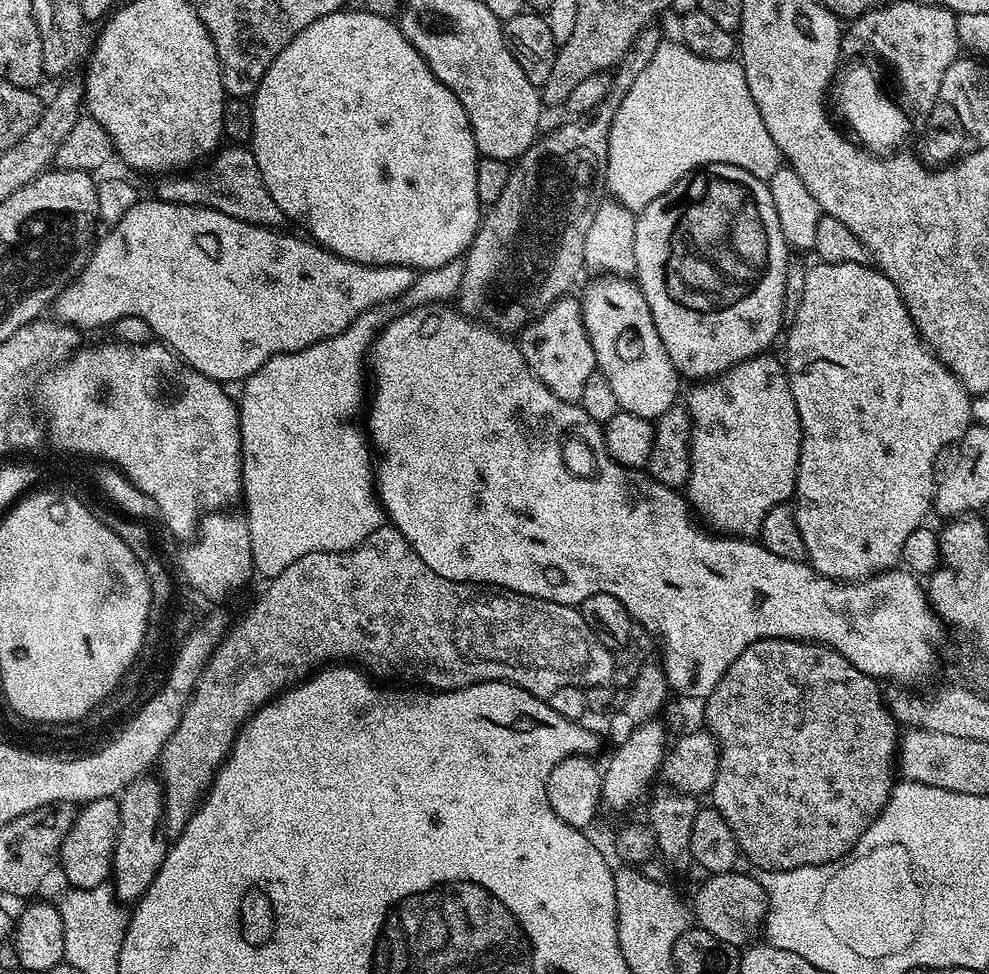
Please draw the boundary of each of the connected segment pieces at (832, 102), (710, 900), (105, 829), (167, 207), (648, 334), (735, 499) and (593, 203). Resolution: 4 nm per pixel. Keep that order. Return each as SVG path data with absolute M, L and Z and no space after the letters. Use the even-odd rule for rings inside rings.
M854 58L845 61L837 69L832 77L832 84L829 88L828 102L835 117L839 116L850 126L855 139L870 152L874 154L888 154L899 149L901 144L910 132L911 116L900 107L899 103L892 97L888 98L880 82L878 72L879 65L870 58Z
M740 871L717 872L704 878L708 880L701 882L696 897L690 900L690 912L695 923L714 934L714 938L722 938L722 942L737 946L748 946L761 935L768 899L755 875L747 876Z
M98 798L77 811L58 853L59 871L64 871L72 888L93 888L111 877L119 821L120 801L116 798Z
M140 198L121 221L111 225L106 231L108 233L104 237L101 235L95 241L88 265L80 271L79 276L71 284L67 284L58 294L54 305L55 319L59 320L61 324L68 324L71 328L85 330L84 328L100 328L103 324L114 323L115 320L124 320L127 316L137 316L156 335L153 337L159 343L168 345L185 364L198 370L206 378L221 382L229 382L228 380L243 382L250 374L254 374L254 370L258 370L258 366L270 362L270 358L274 358L278 354L297 352L308 346L314 346L326 338L342 334L346 330L346 326L355 322L366 310L392 302L388 300L399 301L412 289L412 283L417 278L417 273L406 266L350 262L346 258L335 256L333 252L326 250L311 238L305 238L303 235L300 235L301 237L291 236L290 233L284 231L275 228L259 228L250 222L230 218L230 214L222 214L213 208L171 204L155 198L149 198L149 200Z
M600 274L592 279L596 280L589 282L588 289L585 290L584 296L582 295L580 309L584 315L590 346L594 346L597 369L606 374L606 379L620 403L620 411L638 414L638 418L654 422L659 416L666 414L666 410L677 407L676 395L680 392L682 377L677 372L674 362L670 362L670 354L666 354L662 338L658 338L650 306L646 306L646 298L640 293L639 284L628 278L617 278L607 274Z
M761 354L743 360L721 376L697 383L693 388L696 389L686 401L688 417L692 419L686 499L691 511L713 533L741 538L755 537L768 511L791 501L796 490L802 430L798 406L794 406L794 394L790 390L788 369L781 361L779 364L772 354Z
M656 26L644 28L642 34L630 42L630 50L622 54L619 64L611 73L612 85L602 102L598 102L594 110L568 118L572 120L554 129L549 136L541 135L530 150L526 150L526 154L511 165L510 182L506 182L502 198L498 198L498 202L483 213L480 229L462 260L464 273L458 293L458 308L464 315L495 328L497 332L519 334L555 300L573 291L572 283L579 278L580 272L585 271L586 233L590 231L590 222L594 222L598 203L596 191L602 188L608 165L608 139L614 114L618 106L622 106L622 98L626 98L630 86L634 86L638 74L642 74L650 58L654 58L654 50L658 50L661 42L662 35Z

